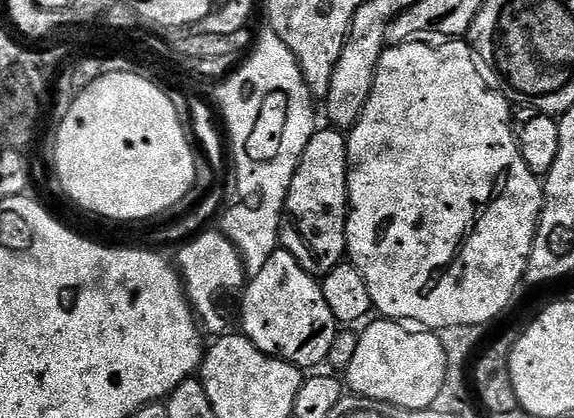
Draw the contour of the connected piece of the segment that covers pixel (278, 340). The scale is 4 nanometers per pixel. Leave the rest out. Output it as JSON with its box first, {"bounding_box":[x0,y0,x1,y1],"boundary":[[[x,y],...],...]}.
{"bounding_box":[240,248,338,371],"boundary":[[[276,248],[270,259],[266,259],[262,271],[245,284],[240,299],[243,336],[252,340],[258,351],[297,365],[302,371],[315,370],[327,362],[338,332],[338,322],[334,319],[334,311],[326,304],[323,284],[307,273],[290,251]]]}

